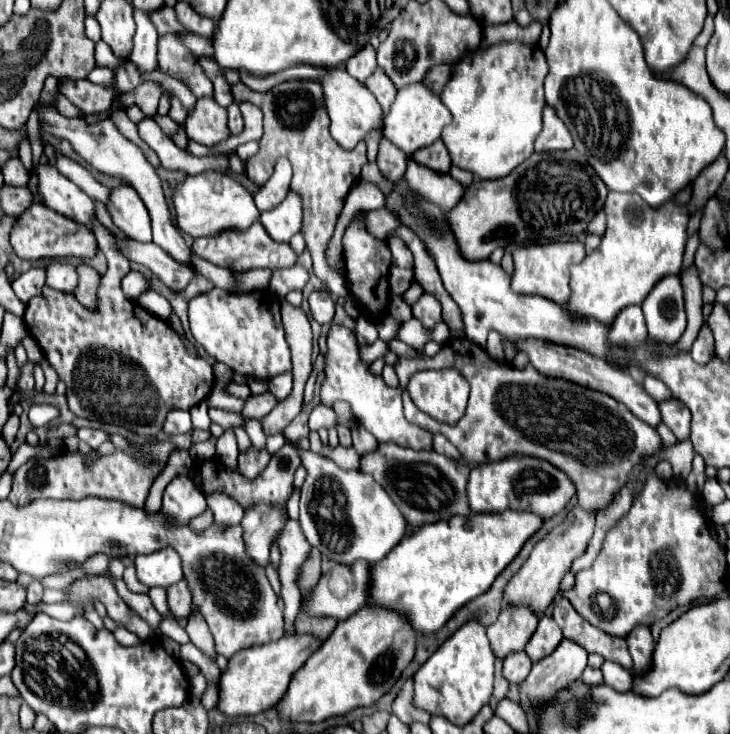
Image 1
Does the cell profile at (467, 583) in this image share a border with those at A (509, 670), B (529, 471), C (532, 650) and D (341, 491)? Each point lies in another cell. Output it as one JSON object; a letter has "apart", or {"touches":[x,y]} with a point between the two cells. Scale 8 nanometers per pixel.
{"A":"apart","B":{"touches":[511,509]},"C":"apart","D":{"touches":[391,549]}}

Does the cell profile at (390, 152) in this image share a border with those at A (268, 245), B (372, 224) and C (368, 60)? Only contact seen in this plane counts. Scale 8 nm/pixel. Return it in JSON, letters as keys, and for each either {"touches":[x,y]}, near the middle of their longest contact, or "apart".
{"A":"apart","B":"apart","C":"apart"}

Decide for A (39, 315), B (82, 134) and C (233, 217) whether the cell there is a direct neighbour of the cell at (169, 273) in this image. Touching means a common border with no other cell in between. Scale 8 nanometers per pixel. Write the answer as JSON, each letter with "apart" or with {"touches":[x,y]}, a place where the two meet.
{"A":{"touches":[118,250]},"B":{"touches":[171,256]},"C":"apart"}

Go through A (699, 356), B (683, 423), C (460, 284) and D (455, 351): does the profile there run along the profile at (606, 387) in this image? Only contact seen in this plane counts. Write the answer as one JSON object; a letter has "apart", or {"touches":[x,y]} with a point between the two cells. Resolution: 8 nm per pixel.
{"A":"apart","B":{"touches":[660,411]},"C":{"touches":[580,349]},"D":{"touches":[594,390]}}

